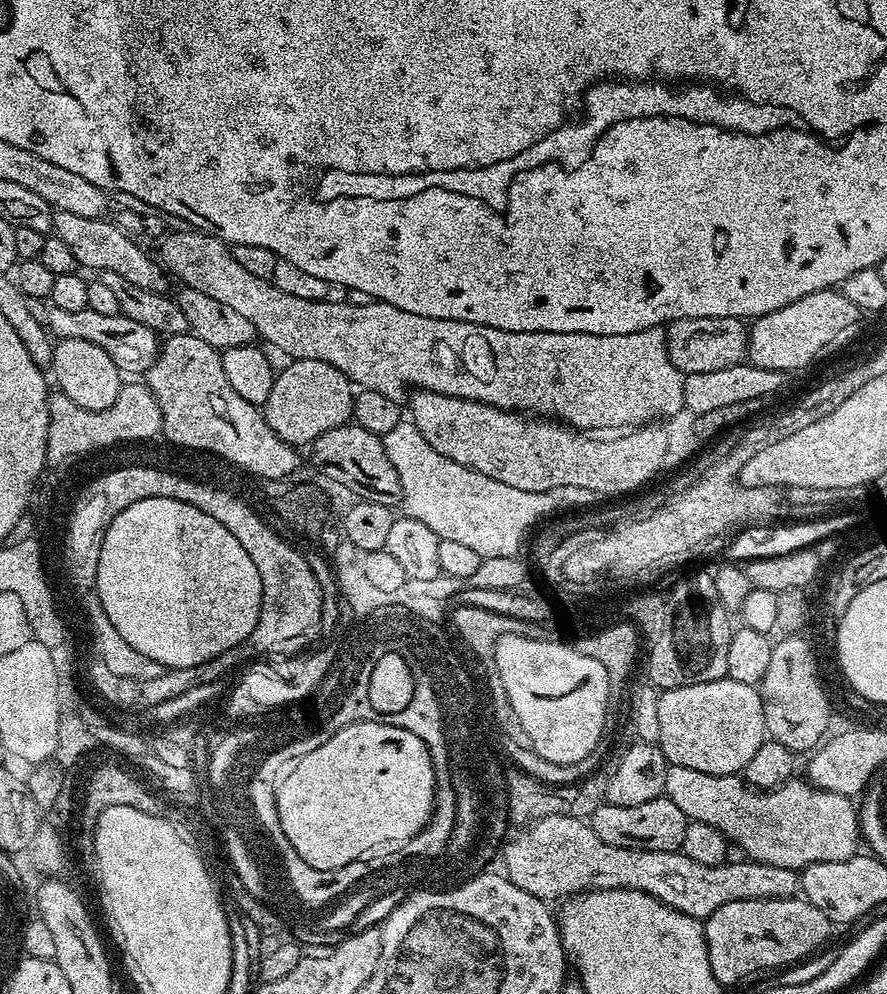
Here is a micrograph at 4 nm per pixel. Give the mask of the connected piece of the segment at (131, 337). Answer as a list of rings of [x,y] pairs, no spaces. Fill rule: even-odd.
[[[49,307],[46,327],[57,341],[69,340],[70,338],[82,338],[82,342],[94,342],[110,358],[114,358],[114,366],[122,374],[130,375],[136,378],[139,374],[147,373],[148,367],[159,356],[162,347],[161,337],[156,335],[150,326],[142,326],[142,322],[134,322],[134,318],[126,318],[120,314],[97,314],[95,310],[88,307],[82,310],[58,310]]]

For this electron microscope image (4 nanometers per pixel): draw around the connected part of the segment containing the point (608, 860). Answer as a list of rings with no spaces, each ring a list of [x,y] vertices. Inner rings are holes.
[[[548,815],[535,821],[526,832],[505,843],[504,869],[505,875],[516,886],[527,893],[534,894],[545,902],[553,902],[594,889],[637,888],[639,892],[658,898],[666,906],[678,910],[682,914],[690,914],[698,921],[703,921],[718,906],[726,906],[726,902],[742,902],[743,900],[765,900],[766,898],[793,898],[800,892],[800,872],[786,866],[770,866],[757,860],[740,858],[737,864],[725,862],[718,866],[702,866],[702,862],[694,862],[694,858],[686,858],[679,852],[655,852],[654,850],[630,850],[629,847],[607,845],[599,838],[592,826],[581,817],[566,815]]]

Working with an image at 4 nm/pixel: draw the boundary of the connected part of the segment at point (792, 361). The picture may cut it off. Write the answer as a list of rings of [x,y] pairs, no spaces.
[[[836,288],[806,294],[806,298],[798,298],[798,302],[790,302],[790,306],[784,306],[782,310],[751,321],[748,360],[760,368],[785,374],[808,368],[815,360],[824,360],[854,343],[860,332],[860,317],[860,308]]]

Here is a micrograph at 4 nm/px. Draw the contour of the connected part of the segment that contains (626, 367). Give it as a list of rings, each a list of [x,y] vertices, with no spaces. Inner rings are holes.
[[[187,226],[176,227],[180,228],[170,229],[157,242],[154,252],[160,264],[173,277],[176,275],[183,287],[200,290],[248,318],[257,337],[261,341],[264,339],[265,345],[273,344],[278,351],[285,352],[285,357],[330,362],[330,366],[342,370],[353,385],[378,390],[378,394],[386,394],[391,400],[403,401],[409,390],[423,389],[505,408],[517,414],[559,418],[577,430],[622,430],[627,421],[662,421],[675,417],[675,412],[684,408],[685,375],[670,360],[663,327],[609,336],[585,332],[507,332],[461,320],[426,318],[379,302],[331,304],[328,300],[307,300],[304,296],[283,292],[270,281],[247,272],[236,261],[232,253],[235,251],[216,236]]]

